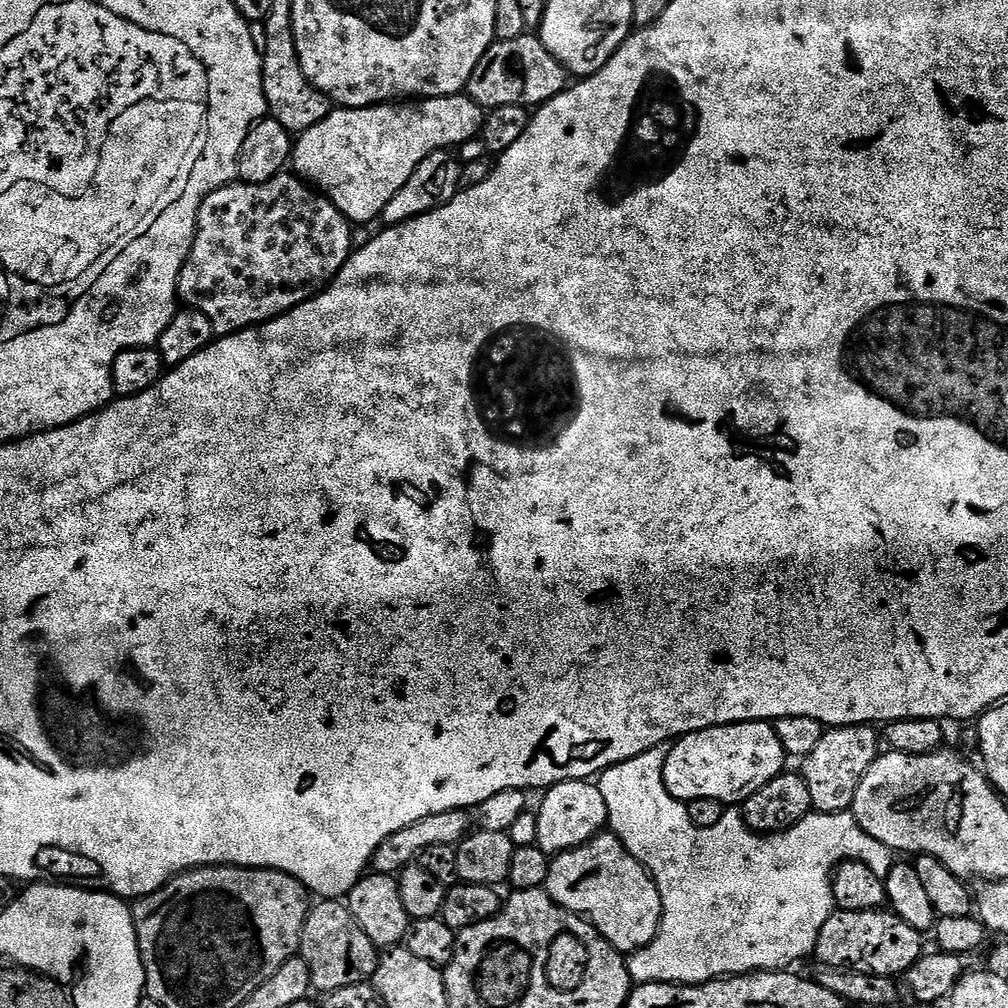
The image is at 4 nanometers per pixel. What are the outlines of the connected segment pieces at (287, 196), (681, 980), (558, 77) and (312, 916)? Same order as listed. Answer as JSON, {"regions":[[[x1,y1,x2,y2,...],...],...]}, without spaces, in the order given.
{"regions":[[[281,174,261,184,227,184,211,192,202,202,196,237,182,266,179,299,210,318,217,337,257,327,297,308,332,283,354,251,352,229,353,225,327,196,295,174]],[[668,744,654,746,650,750,638,754,638,758,630,758,626,762,610,766,598,777,602,799,606,801,607,827,620,839,622,846,626,846,628,853,652,877,653,882,658,886,658,894,662,898,662,918,660,919,659,932,645,948,640,948,627,957,628,972,636,984,705,984,707,980,718,980,722,976,740,976,744,972,779,972,791,969,796,966,799,960,804,960,807,956,811,957,815,953,818,934,833,914,832,873,835,872,838,865,844,863,845,860,853,860,870,866,870,870,874,874,878,874,878,878,883,880,890,874,894,863,892,849,887,848,882,842,878,842,878,838,870,838,870,834,866,834,866,830,862,830,862,826,858,826,858,818,851,810,846,812,813,811,790,830,775,834,752,832,746,826,741,809,736,806,725,810,722,814,722,822,718,822,718,826,710,826,709,828,694,826,694,822,690,822,687,803,674,799,670,790,666,790,664,767,666,766,668,749]],[[525,34,509,40,496,40,482,54,482,62,474,66,470,82,466,89,475,104,487,110,498,106,522,106,531,109,553,100,558,93,565,91,564,76,566,70,546,50,539,35]],[[340,900,319,901,320,905,313,907,309,911,304,929,302,930,302,938,300,939,299,959,306,962,306,966,310,966,310,978,312,979,313,989,318,993,327,994,329,992,337,992,346,986,354,986,355,984,369,983,375,977,376,965,378,963,378,949,374,942,370,942,370,938,366,938,366,930,362,930,362,926,358,926,358,922,354,918,354,914,350,914,347,903]]]}

